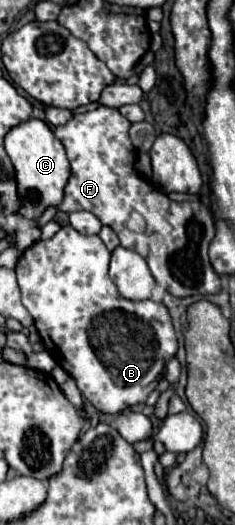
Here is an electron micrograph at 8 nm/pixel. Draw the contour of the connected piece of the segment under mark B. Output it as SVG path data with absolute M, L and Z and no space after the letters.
M62 227L52 239L38 241L26 249L16 265L22 303L34 317L34 325L52 353L54 361L76 381L80 393L100 411L118 415L122 409L144 403L156 389L156 383L168 363L176 355L178 341L168 309L152 299L124 299L114 281L108 277L110 251L98 235L82 235L74 227Z

